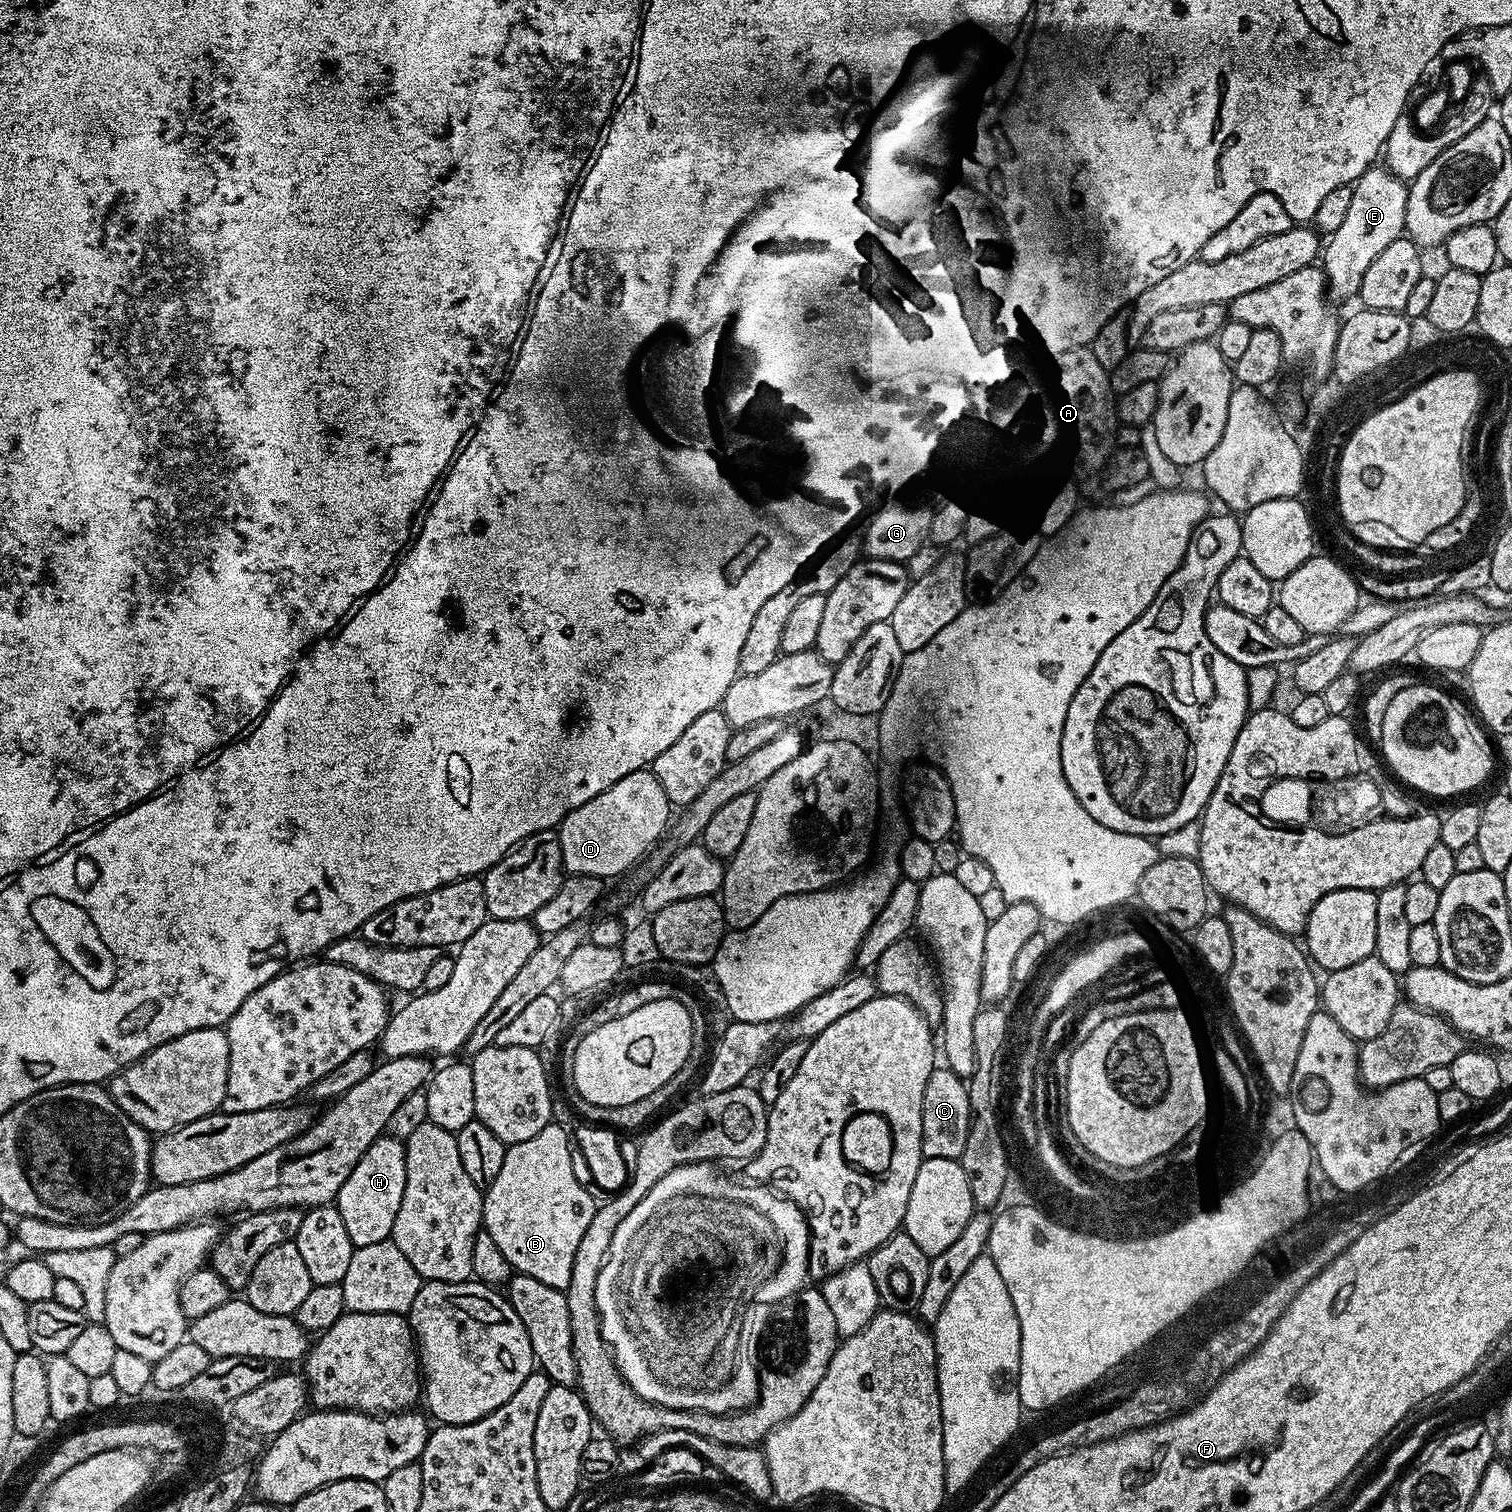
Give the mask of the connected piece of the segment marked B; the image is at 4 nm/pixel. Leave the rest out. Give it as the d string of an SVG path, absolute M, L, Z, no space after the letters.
M549 1122L542 1130L538 1130L538 1134L534 1134L534 1138L526 1138L526 1142L507 1145L504 1161L502 1162L502 1170L498 1170L498 1178L494 1178L494 1182L487 1185L486 1191L483 1193L483 1231L488 1232L490 1238L494 1238L494 1242L498 1242L498 1250L502 1250L502 1254L506 1254L506 1258L511 1262L513 1269L521 1276L538 1278L538 1282L546 1282L546 1286L554 1286L561 1290L568 1287L570 1270L574 1264L574 1250L578 1250L578 1242L582 1240L582 1234L586 1234L586 1226L590 1226L590 1218L594 1218L598 1207L597 1201L590 1198L590 1194L583 1186L578 1184L574 1176L574 1169L571 1165L571 1152L573 1149L573 1145L571 1143L568 1144L567 1130L559 1128L556 1122Z

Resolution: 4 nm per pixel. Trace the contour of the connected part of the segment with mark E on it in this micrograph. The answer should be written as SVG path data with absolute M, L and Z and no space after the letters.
M1373 166L1357 178L1352 188L1350 211L1342 226L1327 237L1322 248L1322 269L1327 287L1340 300L1359 297L1362 276L1370 262L1390 246L1390 242L1401 239L1406 229L1406 204L1409 185L1398 179L1387 166Z

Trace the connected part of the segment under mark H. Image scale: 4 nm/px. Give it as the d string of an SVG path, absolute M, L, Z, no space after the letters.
M391 1134L378 1137L370 1150L366 1150L366 1154L362 1154L362 1158L350 1170L350 1178L342 1182L342 1190L338 1190L334 1201L334 1207L342 1214L346 1234L350 1234L353 1249L373 1245L391 1237L394 1218L398 1214L398 1206L402 1204L405 1182L404 1140Z

